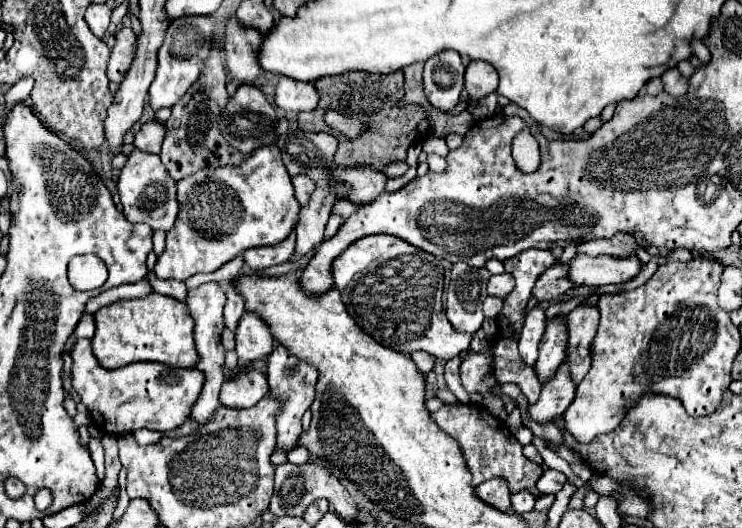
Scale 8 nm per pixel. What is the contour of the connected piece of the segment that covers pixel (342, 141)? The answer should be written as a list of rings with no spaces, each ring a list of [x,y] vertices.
[[[351,71],[345,75],[337,75],[337,77],[317,79],[315,89],[319,93],[319,105],[317,105],[317,109],[313,109],[309,113],[297,115],[299,129],[329,133],[331,129],[323,121],[323,115],[329,109],[365,121],[365,133],[361,133],[361,137],[355,137],[355,141],[349,141],[343,133],[333,131],[333,135],[339,139],[335,163],[341,167],[373,165],[375,169],[383,169],[391,161],[405,159],[409,145],[417,143],[421,137],[427,139],[429,115],[425,113],[425,109],[419,105],[405,105],[403,109],[397,107],[397,103],[403,99],[403,71],[389,73],[389,75]]]

